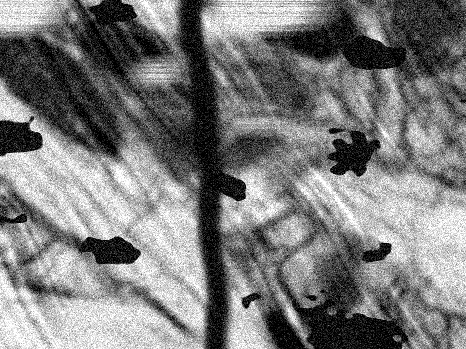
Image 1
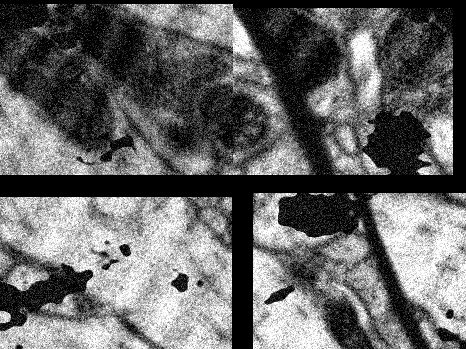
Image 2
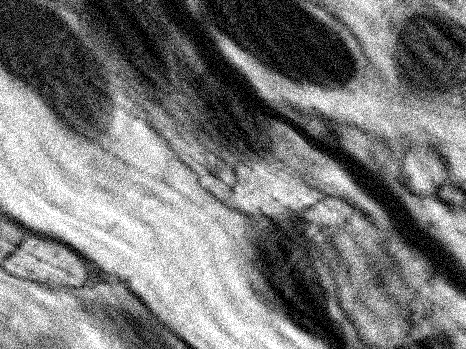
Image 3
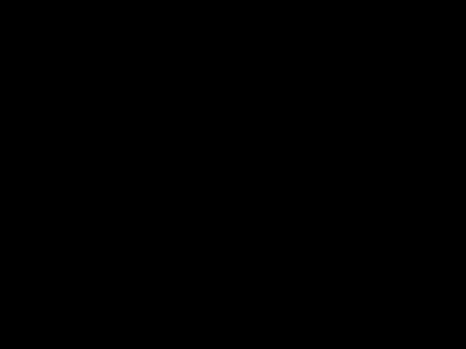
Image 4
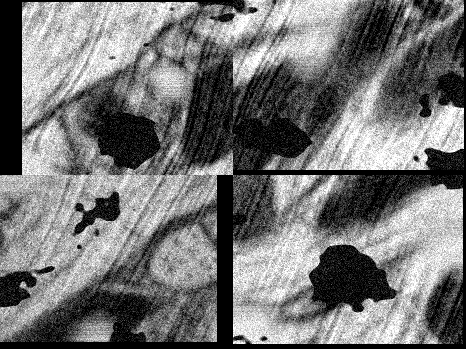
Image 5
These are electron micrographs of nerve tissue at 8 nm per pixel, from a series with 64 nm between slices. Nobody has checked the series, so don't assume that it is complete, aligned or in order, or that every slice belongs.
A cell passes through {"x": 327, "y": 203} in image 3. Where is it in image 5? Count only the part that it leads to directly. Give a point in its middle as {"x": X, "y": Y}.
{"x": 173, "y": 42}

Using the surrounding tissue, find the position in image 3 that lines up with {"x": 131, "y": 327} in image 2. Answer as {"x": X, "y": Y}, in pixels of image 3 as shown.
{"x": 133, "y": 292}

